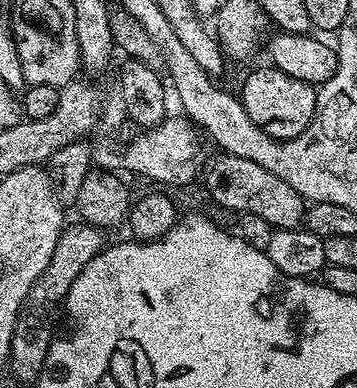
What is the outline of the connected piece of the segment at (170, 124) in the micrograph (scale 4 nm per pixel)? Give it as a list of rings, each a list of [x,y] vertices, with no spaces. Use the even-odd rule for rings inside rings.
[[[172,115],[160,126],[137,134],[122,147],[123,151],[112,145],[98,145],[94,152],[95,164],[105,171],[130,171],[148,177],[158,182],[155,183],[158,185],[169,187],[172,183],[180,183],[180,186],[186,187],[192,183],[190,181],[203,166],[202,145],[197,134],[199,132],[190,119],[182,115]]]

